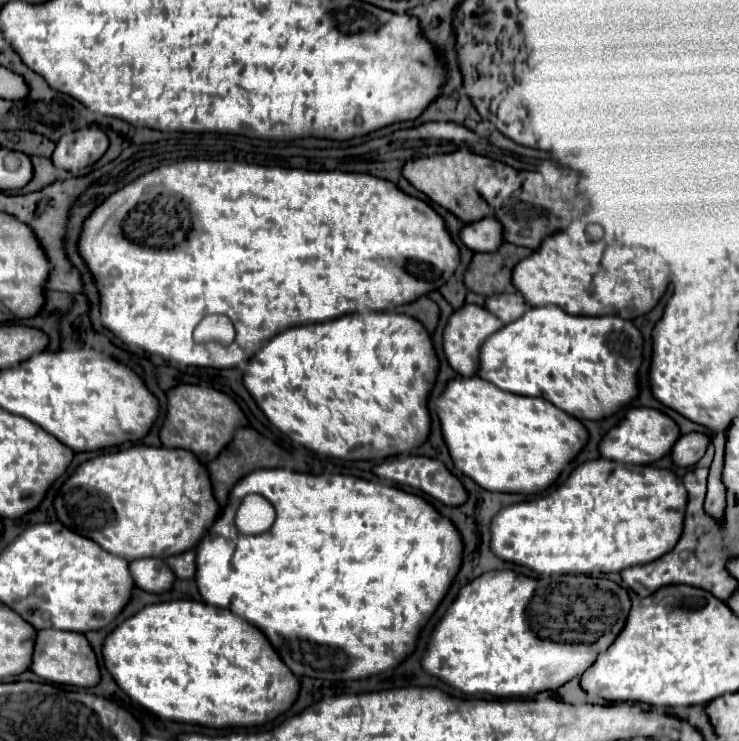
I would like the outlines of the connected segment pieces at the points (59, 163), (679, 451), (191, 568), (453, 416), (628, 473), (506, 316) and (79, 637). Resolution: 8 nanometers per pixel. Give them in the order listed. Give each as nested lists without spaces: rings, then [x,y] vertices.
[[[80,129],[60,137],[52,163],[64,171],[78,171],[94,165],[106,153],[108,145],[108,137],[100,129]]]
[[[688,433],[676,441],[676,447],[672,449],[672,459],[680,467],[690,467],[698,463],[712,439],[708,439],[706,433]]]
[[[190,549],[172,559],[166,559],[166,563],[172,567],[172,571],[176,573],[178,579],[194,579],[194,575],[196,575],[196,565],[194,565],[196,559],[194,557],[196,557],[196,553],[194,553],[194,549]]]
[[[458,377],[450,381],[442,397],[436,401],[436,407],[454,465],[480,487],[488,487],[488,491],[534,495],[548,489],[560,477],[562,469],[578,457],[590,439],[582,421],[560,411],[556,405],[550,405],[540,397],[524,397],[502,391],[480,377]]]
[[[610,459],[586,461],[576,467],[568,481],[556,491],[536,497],[530,503],[504,507],[492,519],[492,551],[504,561],[530,567],[536,573],[620,573],[632,565],[644,565],[668,553],[682,535],[686,495],[680,477],[670,469],[650,465],[612,463]]]
[[[518,293],[494,295],[494,297],[488,297],[486,301],[486,309],[492,311],[496,317],[500,317],[504,323],[512,323],[512,319],[520,319],[520,315],[524,315],[528,307],[532,305]]]
[[[44,629],[38,631],[36,649],[34,649],[34,661],[30,667],[38,677],[50,683],[60,685],[74,685],[74,687],[96,687],[100,683],[100,667],[98,657],[94,649],[90,647],[88,639],[82,633],[70,633],[70,631],[56,631],[56,629]]]

